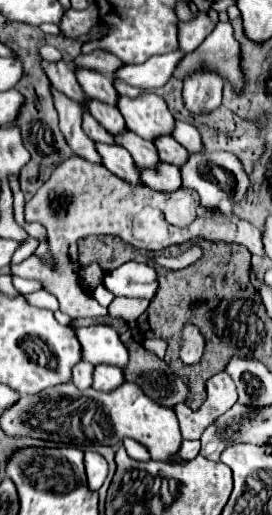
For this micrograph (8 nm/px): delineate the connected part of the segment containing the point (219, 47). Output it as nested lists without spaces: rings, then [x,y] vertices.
[[[218,22],[214,32],[196,48],[194,52],[186,54],[182,62],[178,64],[178,74],[186,76],[198,62],[206,62],[206,66],[214,66],[222,78],[228,78],[232,86],[240,92],[242,90],[242,74],[238,70],[238,42],[234,40],[230,22]]]

